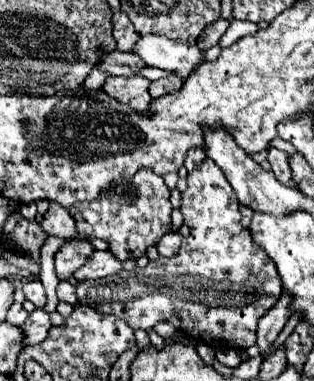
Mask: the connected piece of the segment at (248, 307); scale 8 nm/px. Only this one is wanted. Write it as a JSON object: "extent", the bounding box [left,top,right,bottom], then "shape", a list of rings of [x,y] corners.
{"extent":[77,159,283,349],"shape":[[[203,159],[195,171],[187,175],[187,189],[181,193],[181,208],[185,223],[191,225],[191,233],[199,233],[197,237],[189,235],[183,239],[183,245],[173,257],[157,259],[157,275],[149,267],[137,271],[119,271],[115,275],[107,275],[97,281],[79,281],[77,283],[77,299],[83,305],[95,307],[97,311],[111,313],[133,329],[151,329],[159,321],[169,321],[177,331],[183,331],[195,341],[203,341],[211,347],[227,345],[233,349],[247,349],[257,341],[257,321],[279,301],[279,293],[283,291],[279,283],[279,273],[275,271],[275,263],[271,257],[251,239],[249,229],[241,225],[239,201],[233,187],[227,183],[223,171],[211,161]]]}

